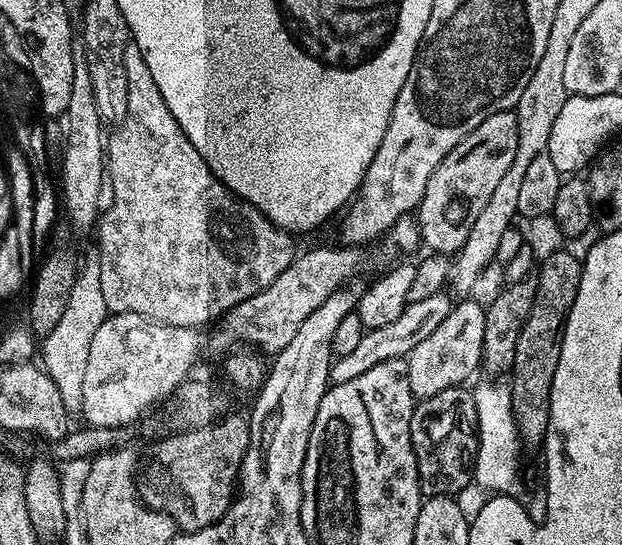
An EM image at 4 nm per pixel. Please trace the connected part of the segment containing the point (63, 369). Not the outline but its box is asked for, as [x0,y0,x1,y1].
[42,261,110,417]

